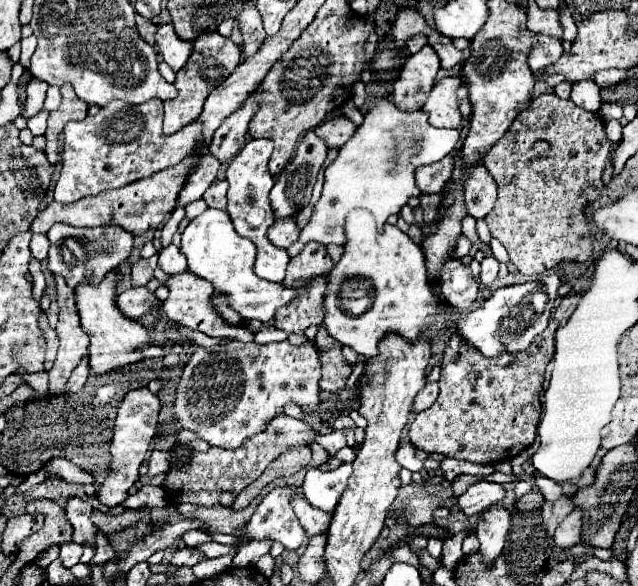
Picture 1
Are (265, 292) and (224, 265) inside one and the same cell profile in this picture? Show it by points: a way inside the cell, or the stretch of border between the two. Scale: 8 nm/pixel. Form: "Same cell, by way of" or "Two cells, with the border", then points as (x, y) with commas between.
Same cell, by way of (243, 296), (223, 276)

